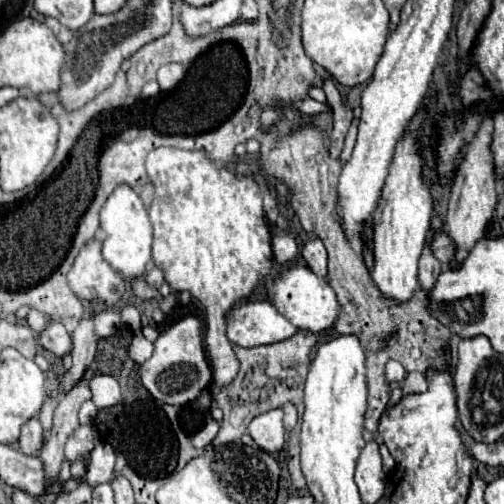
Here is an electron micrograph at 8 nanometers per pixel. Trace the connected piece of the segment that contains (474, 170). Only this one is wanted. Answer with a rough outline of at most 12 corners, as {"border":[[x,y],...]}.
{"border":[[482,121],[456,171],[446,215],[454,265],[494,217],[494,121]]}

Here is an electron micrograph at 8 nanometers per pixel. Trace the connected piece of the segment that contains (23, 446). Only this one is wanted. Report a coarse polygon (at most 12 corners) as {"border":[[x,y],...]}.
{"border":[[38,419],[22,427],[20,451],[36,455],[42,449],[42,427]]}

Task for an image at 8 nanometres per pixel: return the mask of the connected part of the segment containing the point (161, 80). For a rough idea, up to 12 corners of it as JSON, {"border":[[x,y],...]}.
{"border":[[168,63],[158,71],[162,91],[172,91],[186,75],[178,63]]}

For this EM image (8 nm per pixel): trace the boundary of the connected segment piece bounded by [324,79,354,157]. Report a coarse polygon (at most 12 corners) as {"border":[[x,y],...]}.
{"border":[[332,79],[324,81],[334,113],[330,153],[338,157],[354,115]]}

